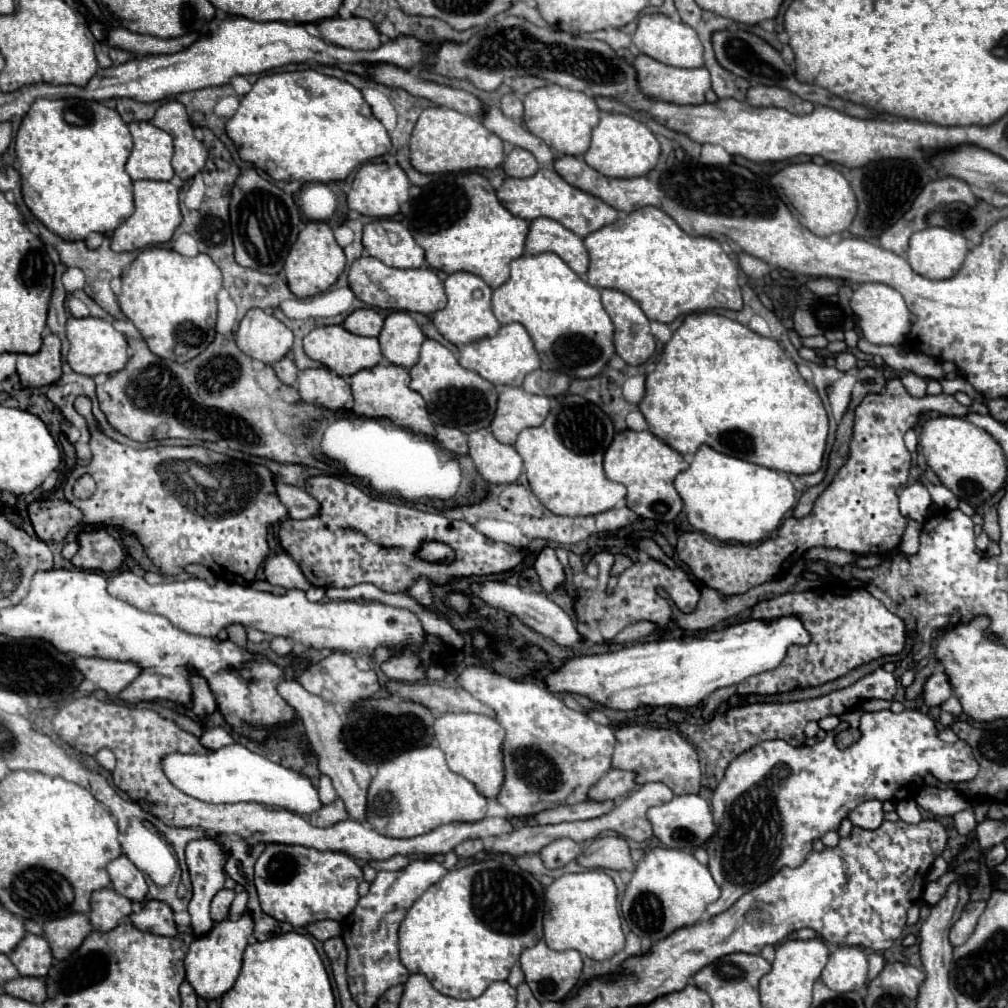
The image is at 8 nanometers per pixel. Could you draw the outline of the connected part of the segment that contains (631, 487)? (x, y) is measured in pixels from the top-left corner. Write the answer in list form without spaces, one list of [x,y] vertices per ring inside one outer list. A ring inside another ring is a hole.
[[[634,430],[618,432],[604,454],[606,478],[610,478],[612,482],[624,484],[628,490],[626,504],[638,516],[648,518],[648,520],[670,522],[680,514],[682,498],[678,496],[678,492],[674,488],[674,478],[682,470],[686,470],[686,466],[688,466],[688,462],[680,452],[666,446],[662,440],[658,440],[648,430],[644,430],[644,432],[634,432]]]

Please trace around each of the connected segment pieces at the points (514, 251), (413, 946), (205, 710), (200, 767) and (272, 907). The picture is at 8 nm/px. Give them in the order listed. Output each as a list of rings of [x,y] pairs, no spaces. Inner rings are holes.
[[[432,174],[420,196],[410,202],[408,230],[424,248],[430,268],[446,274],[460,270],[476,274],[494,290],[510,278],[510,262],[524,254],[528,222],[510,214],[480,174]]]
[[[488,858],[450,870],[442,882],[430,886],[406,912],[398,930],[400,960],[408,972],[424,974],[436,990],[452,998],[478,998],[490,982],[506,980],[524,948],[542,940],[544,892],[540,882],[510,860]]]
[[[188,668],[190,674],[190,688],[192,688],[192,710],[198,718],[204,718],[206,714],[212,714],[216,710],[216,698],[206,682],[194,668]]]
[[[242,744],[224,746],[212,754],[170,754],[164,758],[166,778],[184,794],[202,802],[258,802],[264,806],[278,806],[296,814],[312,814],[322,808],[318,790],[312,780],[296,770],[284,768],[268,758],[248,750]]]
[[[266,844],[266,850],[256,860],[254,884],[260,896],[262,910],[294,928],[318,920],[344,920],[358,902],[358,884],[362,882],[362,868],[344,852],[320,852],[306,846]]]

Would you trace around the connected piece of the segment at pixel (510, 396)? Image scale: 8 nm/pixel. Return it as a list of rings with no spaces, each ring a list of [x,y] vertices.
[[[504,386],[500,396],[498,396],[498,408],[496,408],[496,414],[494,414],[494,420],[490,424],[490,430],[494,434],[494,438],[502,444],[514,444],[518,434],[524,430],[524,428],[530,428],[530,426],[540,426],[544,422],[544,418],[548,416],[550,412],[550,400],[546,396],[536,396],[536,394],[530,394],[526,392],[524,388],[514,388],[514,386]]]

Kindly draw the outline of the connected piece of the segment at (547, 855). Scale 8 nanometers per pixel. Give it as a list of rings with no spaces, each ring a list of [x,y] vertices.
[[[558,838],[554,842],[550,842],[548,846],[542,848],[540,856],[546,868],[560,868],[570,864],[572,860],[576,860],[576,856],[580,854],[580,844],[570,840],[570,838]]]

